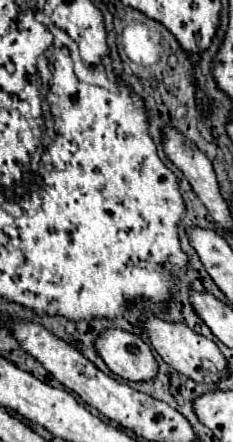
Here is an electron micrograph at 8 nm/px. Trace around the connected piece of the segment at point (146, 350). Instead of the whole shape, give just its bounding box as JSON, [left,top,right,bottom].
[96,330,158,382]

